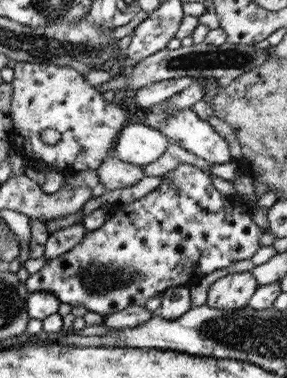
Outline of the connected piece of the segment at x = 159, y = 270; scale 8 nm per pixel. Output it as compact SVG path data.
M189 164L177 165L173 170L167 172L165 180L161 179L161 183L149 193L145 194L145 196L126 204L111 205L109 218L99 228L91 232L87 231L84 237L71 250L60 254L56 258L50 259L41 269L27 277L25 281L27 292L47 291L54 294L60 303L68 304L71 307L82 306L85 310L97 312L97 314L102 316L111 314L112 312L119 312L122 308L127 308L131 305L143 306L149 298L155 298L155 295L159 296L165 289L181 285L190 287L206 274L213 272L213 270L227 268L233 263L247 262L247 259L251 259L253 253L260 247L259 237L263 230L253 223L253 220L249 217L250 212L250 207L241 203L239 198L227 197L219 193L211 185L209 175L203 173L201 169Z

